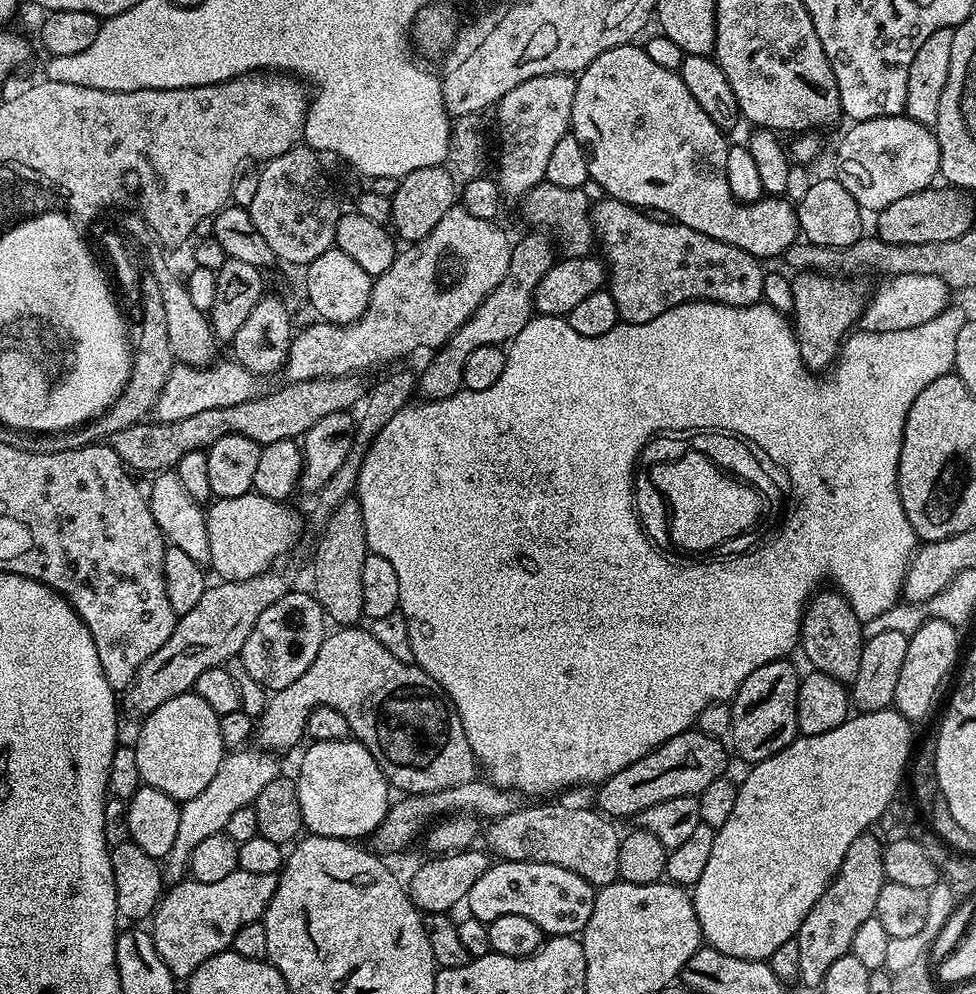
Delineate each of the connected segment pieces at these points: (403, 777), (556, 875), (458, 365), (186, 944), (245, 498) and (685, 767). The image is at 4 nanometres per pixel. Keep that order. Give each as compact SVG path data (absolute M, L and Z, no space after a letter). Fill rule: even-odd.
M340 626L332 631L329 631L325 635L322 646L318 646L318 654L314 654L314 662L310 662L306 674L302 674L302 678L294 678L294 682L290 682L290 686L286 686L282 690L269 695L266 710L258 717L258 723L254 728L255 743L260 743L257 745L265 752L273 754L288 752L300 739L302 741L305 739L306 733L304 727L312 711L318 706L330 706L334 710L338 710L338 714L346 717L349 733L355 739L359 740L361 744L364 744L366 750L370 750L370 754L374 754L374 758L378 762L382 774L388 779L389 785L393 789L401 788L401 793L437 792L438 790L446 790L450 786L462 786L462 782L470 782L477 779L478 765L476 763L476 755L474 754L474 750L470 750L470 742L466 738L466 730L462 730L462 718L458 718L456 707L452 705L443 688L438 686L438 682L434 682L434 678L430 678L430 674L423 672L416 663L403 664L402 662L398 662L398 658L394 658L394 654L390 654L390 650L386 650L386 646L382 646L382 642L378 642L378 638L374 638L374 634L367 627Z
M505 860L493 863L470 886L466 908L474 918L485 922L502 918L502 914L522 914L522 918L530 918L548 936L576 936L583 933L594 910L596 893L593 885L570 870L562 870L562 866Z
M543 231L530 232L532 233L529 236L524 236L520 241L512 244L510 266L502 282L498 282L498 286L494 286L494 290L486 294L482 306L478 306L478 310L474 310L472 317L444 343L443 348L433 355L436 357L425 366L424 373L422 371L419 373L418 392L419 395L422 394L421 397L444 400L455 392L461 391L464 383L462 370L466 370L466 358L470 358L470 354L474 354L478 346L503 345L505 342L511 342L522 330L522 326L531 322L534 315L532 303L534 290L553 266L554 244L551 239L548 241L543 236L545 235Z
M237 870L218 882L185 878L173 883L161 895L150 920L154 946L158 954L162 954L162 962L166 962L173 977L192 976L202 962L229 951L234 934L242 930L242 926L263 917L270 906L270 898L274 898L277 879L277 874L250 874Z
M255 490L238 498L213 499L207 505L204 517L206 534L210 538L211 571L216 571L221 581L246 580L277 563L300 536L300 516L288 506L260 496Z
M696 731L678 734L653 748L650 754L646 754L638 762L618 770L618 774L614 774L595 789L595 807L609 818L636 818L642 810L658 806L658 802L670 802L683 796L699 797L700 792L710 786L710 782L721 779L727 773L724 771L728 768L729 749L726 744L724 749L722 741Z

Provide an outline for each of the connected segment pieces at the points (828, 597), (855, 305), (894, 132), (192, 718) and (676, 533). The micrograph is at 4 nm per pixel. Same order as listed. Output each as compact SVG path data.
M829 588L817 591L805 605L803 622L800 624L801 653L804 652L807 660L812 664L811 669L826 674L827 677L834 678L840 684L848 686L858 676L859 660L862 659L864 649L863 621L858 619L854 610L849 606L849 602L843 595L835 589Z
M802 272L791 283L793 310L790 320L794 325L798 352L804 367L809 372L823 373L837 359L849 333L861 323L861 301L852 300L852 288L848 285L851 283L839 276L823 276L820 272Z
M908 115L887 116L886 118L870 118L857 120L852 129L840 140L840 149L836 152L836 164L840 167L838 178L846 190L859 202L861 209L879 210L890 206L890 202L898 202L898 198L906 198L906 194L921 192L923 188L937 179L940 171L940 151L935 131L925 124L914 122Z
M195 691L178 694L178 698L170 698L170 702L162 702L158 710L143 717L140 728L140 737L134 740L137 754L140 779L147 787L162 790L171 800L183 802L202 794L210 783L210 778L218 774L218 766L224 761L226 749L222 742L222 730L220 729L220 715L210 710L210 705L202 702L202 698L196 696Z
M685 451L677 460L651 468L650 475L668 503L672 544L688 552L708 552L750 531L760 516L760 492L700 452Z

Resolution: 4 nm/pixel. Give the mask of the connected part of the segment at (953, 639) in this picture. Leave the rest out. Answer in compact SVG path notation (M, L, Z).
M929 619L916 633L908 637L906 662L898 677L898 687L894 690L892 703L897 712L901 712L910 722L924 720L932 712L932 703L948 676L948 671L956 664L956 655L960 652L960 636L957 625L941 620Z

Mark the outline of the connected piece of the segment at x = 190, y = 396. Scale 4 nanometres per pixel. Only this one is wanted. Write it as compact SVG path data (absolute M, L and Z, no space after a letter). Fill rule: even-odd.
M235 358L217 359L207 366L173 363L170 378L166 378L166 386L162 386L162 394L154 409L154 416L159 423L178 422L182 418L190 418L190 414L199 414L201 410L214 410L218 406L238 406L238 402L246 402L257 395L257 377L242 367Z

